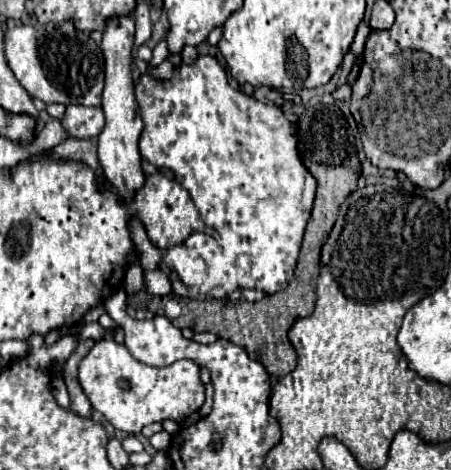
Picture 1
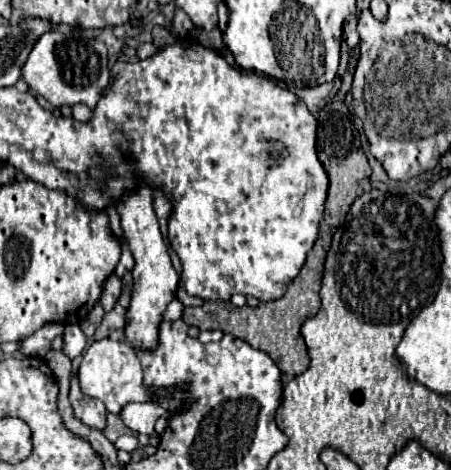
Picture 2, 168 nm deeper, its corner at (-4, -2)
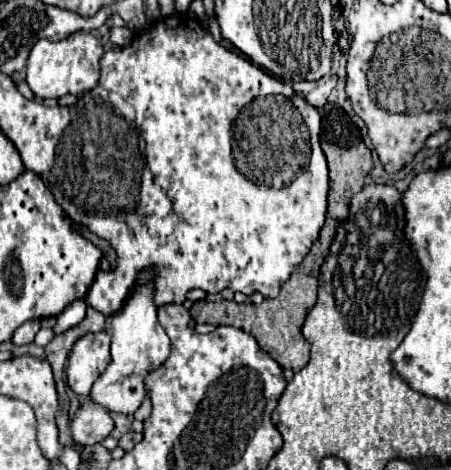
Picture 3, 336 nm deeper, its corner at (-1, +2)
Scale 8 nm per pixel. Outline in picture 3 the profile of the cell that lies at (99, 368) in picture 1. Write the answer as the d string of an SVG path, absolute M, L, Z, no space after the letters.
M107 331L85 333L73 343L67 363L67 381L77 395L87 397L93 381L107 369L111 361L109 343L111 335Z

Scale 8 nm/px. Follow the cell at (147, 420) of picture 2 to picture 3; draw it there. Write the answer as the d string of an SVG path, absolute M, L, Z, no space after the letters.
M153 269L143 271L137 279L137 287L133 289L131 297L121 307L121 311L117 311L111 319L113 359L109 367L93 383L89 393L89 401L101 405L107 411L125 415L135 413L135 409L141 405L145 397L145 377L157 367L161 367L171 353L171 341L157 321L157 307L153 303L153 281L155 281L155 271Z

